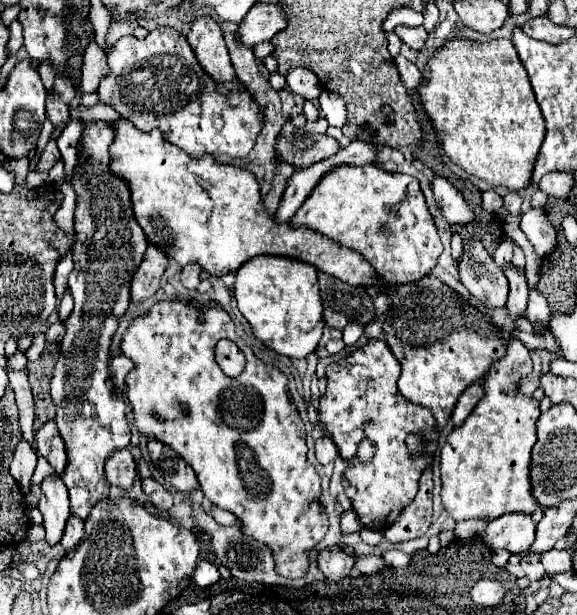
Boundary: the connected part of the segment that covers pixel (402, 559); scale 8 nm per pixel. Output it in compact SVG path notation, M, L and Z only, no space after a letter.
M388 551L384 553L384 561L386 565L392 565L392 567L408 567L412 563L412 557L402 551Z

